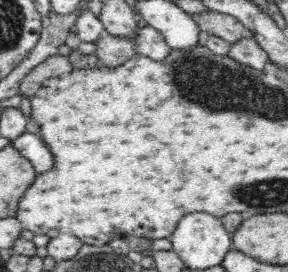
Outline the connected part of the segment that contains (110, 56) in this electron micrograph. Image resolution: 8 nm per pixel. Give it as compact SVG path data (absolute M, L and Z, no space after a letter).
M105 34L96 42L97 50L95 56L99 59L99 66L115 68L128 62L137 55L135 43L131 39L121 39L121 37Z

